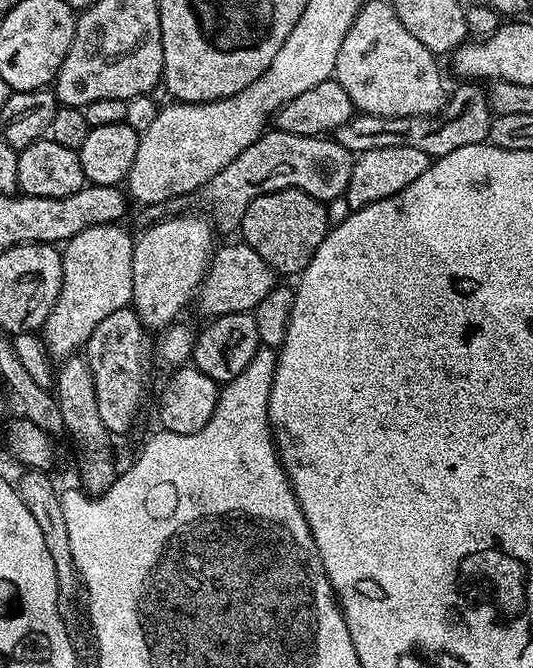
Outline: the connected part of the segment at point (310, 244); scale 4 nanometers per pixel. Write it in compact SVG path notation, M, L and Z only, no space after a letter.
M287 188L281 192L262 194L246 206L246 214L242 214L238 232L243 243L249 244L262 258L262 262L269 264L273 272L281 277L292 276L303 272L304 268L314 258L318 246L328 236L330 221L325 201L315 200L297 188Z

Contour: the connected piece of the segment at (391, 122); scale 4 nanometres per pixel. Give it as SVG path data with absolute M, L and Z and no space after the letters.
M462 82L450 104L454 114L440 122L436 116L407 116L406 118L386 118L380 115L359 113L348 120L334 134L334 138L353 154L366 150L376 150L387 146L409 146L426 153L431 159L444 157L464 146L483 144L488 140L492 125L493 111L488 101L487 91L479 83Z

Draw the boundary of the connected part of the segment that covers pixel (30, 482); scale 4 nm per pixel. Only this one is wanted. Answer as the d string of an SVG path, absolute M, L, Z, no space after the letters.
M24 470L20 481L14 487L20 493L22 502L26 502L26 510L34 514L34 522L42 529L42 538L46 542L46 550L50 550L50 558L54 558L54 570L58 574L58 610L65 624L75 625L76 603L82 600L82 581L76 570L76 563L70 550L70 530L66 530L66 514L62 514L60 492L52 485L49 473L44 470Z

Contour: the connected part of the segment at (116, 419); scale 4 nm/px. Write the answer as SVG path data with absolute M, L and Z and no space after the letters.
M131 307L114 310L94 326L82 355L90 366L94 394L98 402L98 418L109 434L124 432L136 420L144 400L144 335L146 329Z

